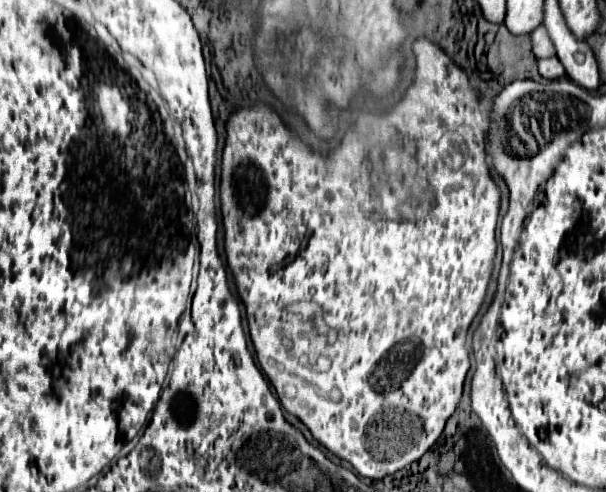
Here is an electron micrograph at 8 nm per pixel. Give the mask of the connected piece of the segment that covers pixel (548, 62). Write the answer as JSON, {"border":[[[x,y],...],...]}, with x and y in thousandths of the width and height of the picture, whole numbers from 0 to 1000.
{"border":[[[904,116],[904,120],[891,120],[888,124],[888,136],[891,136],[891,152],[898,161],[924,161],[934,152],[927,128],[921,124],[921,116]]]}

